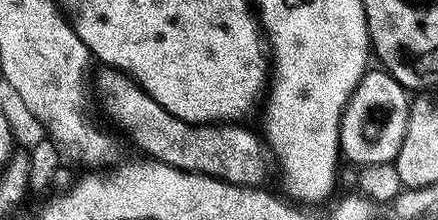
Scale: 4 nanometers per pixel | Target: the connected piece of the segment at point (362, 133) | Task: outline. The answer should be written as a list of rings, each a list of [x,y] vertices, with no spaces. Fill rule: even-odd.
[[[369,71],[344,111],[340,146],[347,163],[349,160],[350,163],[360,168],[395,164],[406,142],[408,119],[411,113],[412,106],[408,89],[402,87],[386,71]]]

